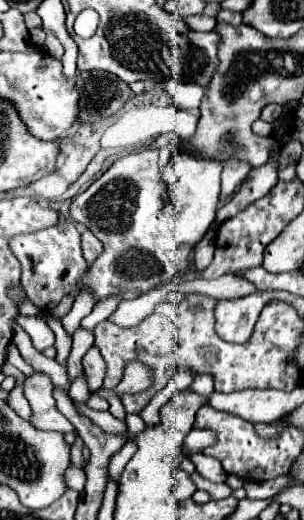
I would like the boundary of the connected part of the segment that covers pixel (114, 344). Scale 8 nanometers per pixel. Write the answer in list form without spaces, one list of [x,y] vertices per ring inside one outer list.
[[[154,313],[152,317],[144,319],[140,325],[130,327],[130,329],[118,327],[116,323],[112,323],[112,321],[106,319],[106,321],[99,323],[93,332],[96,347],[100,349],[100,355],[102,355],[104,361],[106,361],[106,376],[102,387],[106,389],[116,387],[116,385],[122,381],[126,363],[130,363],[130,361],[140,361],[140,363],[150,365],[152,385],[150,385],[146,391],[140,391],[140,393],[124,395],[124,397],[122,397],[124,409],[126,409],[128,413],[138,413],[140,409],[144,409],[146,403],[152,399],[152,395],[154,395],[156,391],[160,391],[160,389],[170,381],[170,377],[176,373],[176,369],[178,369],[178,357],[176,357],[178,331],[176,331],[176,327],[174,327],[166,317],[162,317],[162,315],[156,315],[156,313]]]

